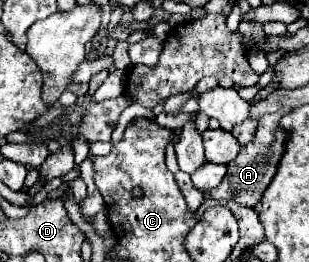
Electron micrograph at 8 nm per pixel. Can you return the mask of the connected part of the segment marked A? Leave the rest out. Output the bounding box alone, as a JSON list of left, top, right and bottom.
[209,109,289,207]

